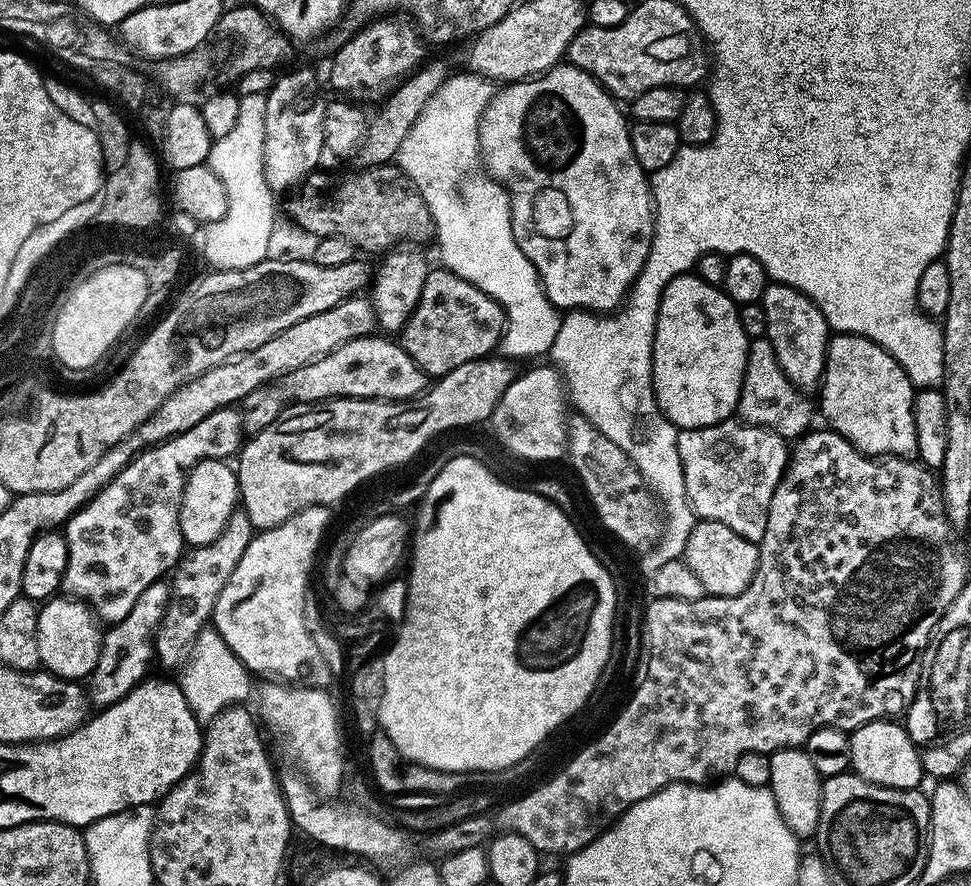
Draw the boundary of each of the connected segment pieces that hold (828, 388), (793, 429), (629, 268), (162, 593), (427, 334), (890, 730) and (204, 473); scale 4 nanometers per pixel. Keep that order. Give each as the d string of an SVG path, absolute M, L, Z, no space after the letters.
M836 334L828 342L828 365L824 368L824 379L822 381L822 391L819 393L820 404L824 407L824 416L828 419L827 427L833 432L842 434L855 446L862 454L873 458L899 458L901 460L911 460L918 453L918 426L916 425L916 394L917 387L912 383L912 379L906 374L904 367L886 351L882 344L875 344L861 336L845 336Z
M767 338L751 341L748 345L746 378L740 395L739 419L752 428L765 428L778 433L784 440L796 442L814 428L812 404L808 400L811 399L799 388L795 388L790 378L786 378L772 343Z
M559 66L539 78L525 80L523 83L509 83L503 90L497 91L480 123L480 151L484 166L488 169L488 175L499 182L512 197L514 238L522 254L526 254L526 258L530 258L530 262L536 267L548 301L565 313L611 314L617 311L627 301L629 292L636 285L636 279L642 274L652 253L652 239L656 233L654 188L650 183L649 173L636 160L630 120L626 112L624 117L624 112L619 107L623 108L616 97L610 95L590 74L586 74L581 68Z
M161 582L150 586L150 590L146 590L142 598L138 598L134 610L130 610L130 614L126 614L122 622L107 629L102 658L98 658L98 666L86 684L86 695L93 709L103 710L122 702L139 684L149 679L151 672L148 671L152 664L154 668L156 660L156 635L166 618L171 601L171 583Z
M447 270L429 271L426 286L422 290L422 298L418 302L414 314L408 320L408 325L402 333L402 345L410 358L430 378L439 378L458 370L458 366L466 366L466 362L483 360L489 357L494 348L502 344L506 317L504 309L491 300L484 292L478 290L470 282L458 278Z
M879 720L862 726L852 737L852 772L866 782L883 788L914 792L926 780L921 749L903 723Z
M204 460L187 475L185 493L182 494L180 525L185 545L189 549L210 546L216 542L222 530L238 511L240 499L240 477L237 469L223 460Z

